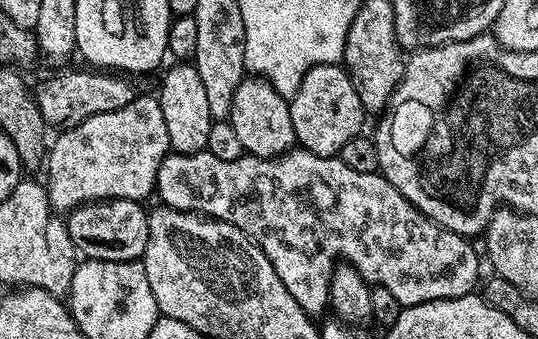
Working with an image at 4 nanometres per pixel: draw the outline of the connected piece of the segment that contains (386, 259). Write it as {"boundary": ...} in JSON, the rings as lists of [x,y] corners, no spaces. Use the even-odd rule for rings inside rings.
{"boundary":[[[292,149],[272,159],[245,153],[237,161],[221,161],[221,157],[213,157],[206,150],[192,155],[168,153],[161,161],[161,169],[157,169],[154,194],[157,199],[159,195],[158,202],[164,207],[194,211],[241,229],[269,257],[269,265],[277,269],[277,277],[293,293],[293,301],[312,317],[328,310],[331,274],[340,261],[352,263],[365,282],[389,289],[404,307],[470,295],[480,282],[481,255],[471,248],[468,236],[453,233],[422,215],[378,171],[357,173],[338,157],[321,157],[302,149]]]}

